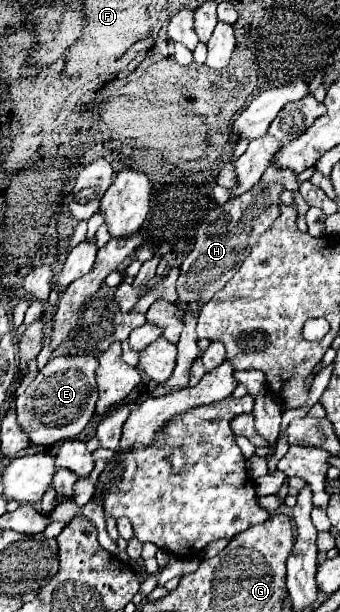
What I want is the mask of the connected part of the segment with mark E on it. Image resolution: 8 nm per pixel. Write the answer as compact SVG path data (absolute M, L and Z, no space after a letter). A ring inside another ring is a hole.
M94 353L52 357L44 369L38 371L28 389L16 397L18 425L30 437L32 445L54 445L56 441L74 439L88 425L98 399L94 377L96 367L98 357L94 357Z

